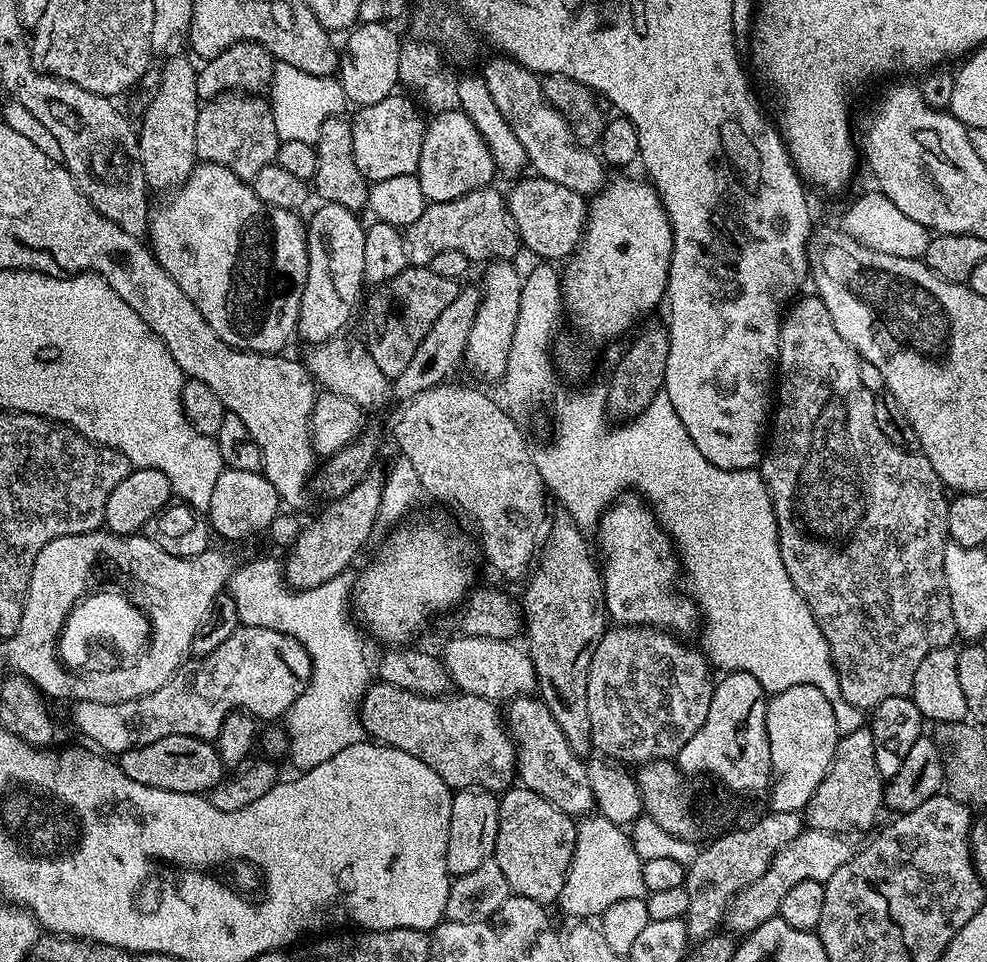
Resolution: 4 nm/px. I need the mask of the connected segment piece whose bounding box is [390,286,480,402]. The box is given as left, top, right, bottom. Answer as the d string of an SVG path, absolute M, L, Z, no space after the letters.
M461 287L458 298L438 314L434 326L430 326L430 331L426 333L426 338L418 342L418 350L414 350L414 358L410 358L410 363L402 374L398 374L390 384L390 392L393 397L397 396L397 401L403 402L413 400L418 394L430 390L434 386L445 383L448 376L460 366L464 358L464 351L470 338L470 326L474 326L474 314L478 314L480 305L480 288Z

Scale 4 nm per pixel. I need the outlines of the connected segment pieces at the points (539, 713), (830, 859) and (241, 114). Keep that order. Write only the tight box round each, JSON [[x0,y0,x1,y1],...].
[[506,695,596,818],[722,827,854,934],[194,92,280,182]]

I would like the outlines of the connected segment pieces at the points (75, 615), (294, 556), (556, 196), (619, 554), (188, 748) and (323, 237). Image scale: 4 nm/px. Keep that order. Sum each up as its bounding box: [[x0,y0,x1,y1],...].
[[55,591,154,678],[282,466,385,589],[506,174,589,262],[598,494,698,634],[118,736,226,794],[296,202,366,346]]

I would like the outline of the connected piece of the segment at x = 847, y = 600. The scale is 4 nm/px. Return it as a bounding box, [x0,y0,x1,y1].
[758,294,957,710]

